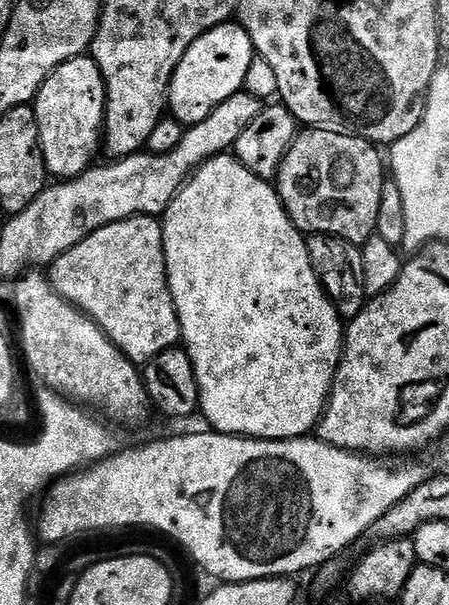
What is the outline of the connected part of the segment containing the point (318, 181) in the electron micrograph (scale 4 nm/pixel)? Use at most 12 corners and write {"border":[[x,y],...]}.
{"border":[[295,135],[276,190],[299,232],[364,241],[379,148]]}

